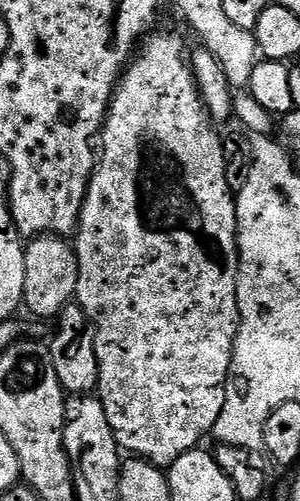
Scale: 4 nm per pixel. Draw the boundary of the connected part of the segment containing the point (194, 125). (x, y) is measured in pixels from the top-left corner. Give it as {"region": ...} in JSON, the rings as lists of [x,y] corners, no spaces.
{"region":[[[153,31],[139,45],[138,55],[125,67],[120,77],[120,82],[116,86],[116,93],[112,95],[112,102],[108,105],[108,116],[104,119],[104,126],[98,137],[98,144],[102,151],[99,153],[96,161],[96,171],[92,173],[92,179],[88,181],[88,193],[80,211],[80,222],[77,224],[74,233],[74,247],[76,249],[76,257],[78,258],[78,286],[76,287],[74,300],[75,303],[80,305],[81,310],[88,315],[92,323],[92,329],[96,332],[94,346],[98,354],[98,399],[100,399],[102,406],[106,410],[106,422],[110,422],[110,430],[114,430],[116,443],[120,445],[125,453],[131,454],[133,457],[139,457],[142,460],[147,460],[156,468],[167,470],[171,468],[174,462],[178,462],[178,458],[182,458],[182,454],[193,451],[199,445],[196,443],[204,435],[207,437],[211,433],[212,427],[218,422],[218,414],[222,414],[222,406],[226,406],[226,382],[228,381],[228,371],[230,370],[230,362],[232,361],[234,342],[240,329],[240,311],[238,310],[238,298],[236,297],[236,283],[238,282],[238,270],[240,269],[240,252],[236,248],[236,196],[226,178],[226,158],[224,157],[224,142],[221,133],[218,134],[212,129],[214,127],[214,121],[208,114],[208,108],[204,104],[204,99],[200,96],[200,87],[196,85],[196,76],[192,72],[191,63],[186,59],[186,52],[184,56],[183,38],[176,32],[160,31]]]}

